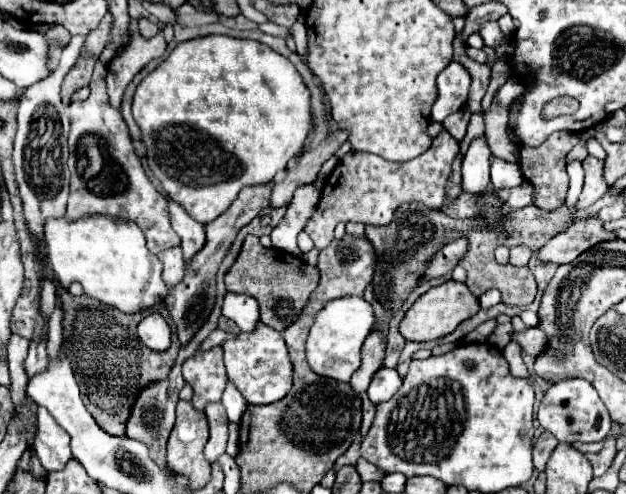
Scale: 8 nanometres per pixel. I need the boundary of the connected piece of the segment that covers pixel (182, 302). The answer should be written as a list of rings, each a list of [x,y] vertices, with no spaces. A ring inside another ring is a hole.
[[[270,182],[266,186],[252,186],[252,188],[242,190],[242,194],[238,194],[238,198],[232,202],[232,206],[222,216],[218,216],[214,222],[206,224],[206,244],[204,244],[204,248],[188,262],[184,278],[176,286],[170,288],[164,304],[166,304],[166,310],[170,312],[170,316],[176,324],[178,340],[180,340],[182,346],[186,346],[194,338],[194,334],[204,326],[204,322],[208,320],[208,316],[214,308],[214,302],[216,302],[216,272],[218,272],[218,266],[222,264],[224,256],[228,254],[238,230],[242,226],[250,224],[264,208],[268,208],[268,198],[270,198],[272,186],[274,186],[274,182]]]

